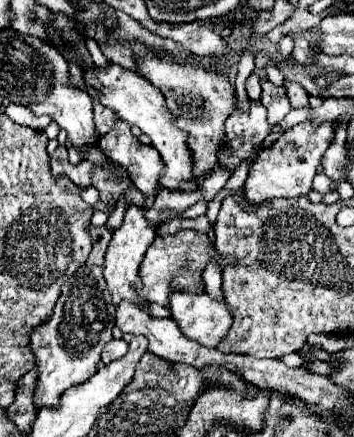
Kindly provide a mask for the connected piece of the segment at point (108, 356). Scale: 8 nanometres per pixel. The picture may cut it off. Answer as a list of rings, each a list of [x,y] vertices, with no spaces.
[[[112,339],[112,341],[106,343],[104,349],[102,349],[102,363],[108,365],[108,363],[112,363],[114,359],[120,359],[120,357],[126,353],[126,347],[128,347],[128,343],[126,343],[124,339]]]

